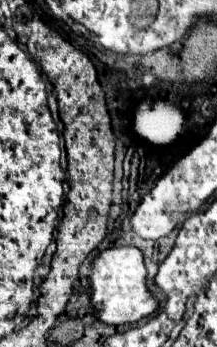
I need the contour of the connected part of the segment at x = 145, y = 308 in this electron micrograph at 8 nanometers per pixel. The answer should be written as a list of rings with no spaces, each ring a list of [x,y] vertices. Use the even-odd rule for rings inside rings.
[[[119,246],[107,248],[99,252],[93,260],[91,274],[89,274],[89,288],[91,288],[91,308],[97,320],[105,324],[131,324],[139,322],[141,318],[153,314],[157,310],[157,300],[149,294],[145,286],[145,264],[143,254],[135,246]]]

